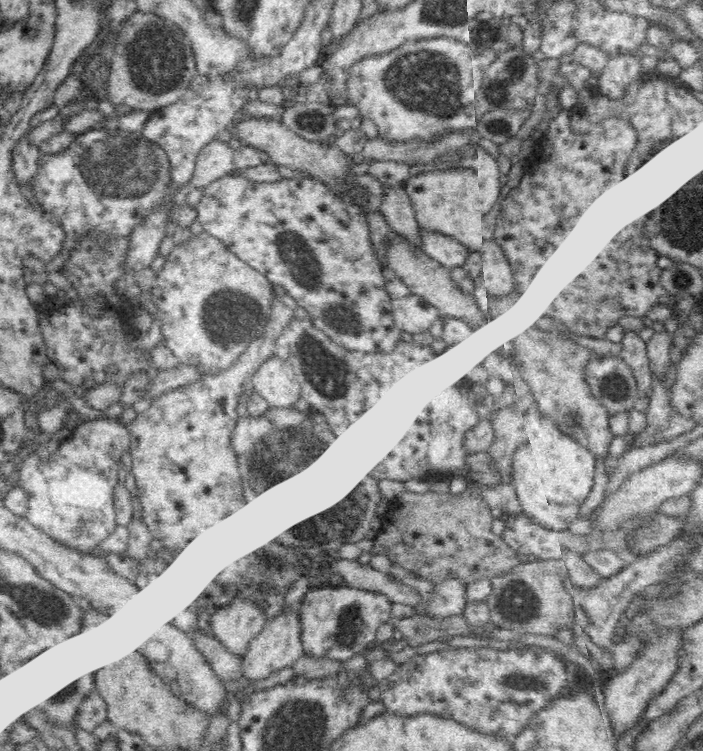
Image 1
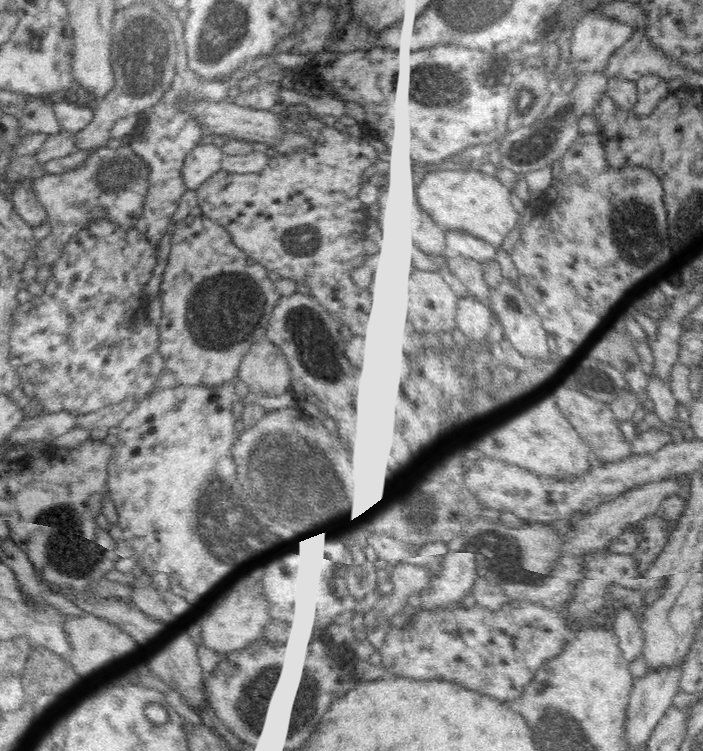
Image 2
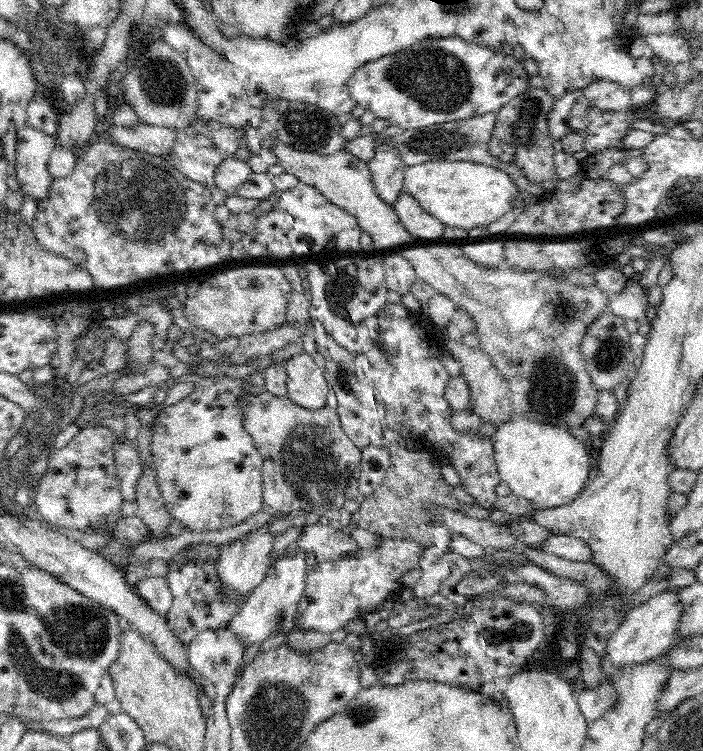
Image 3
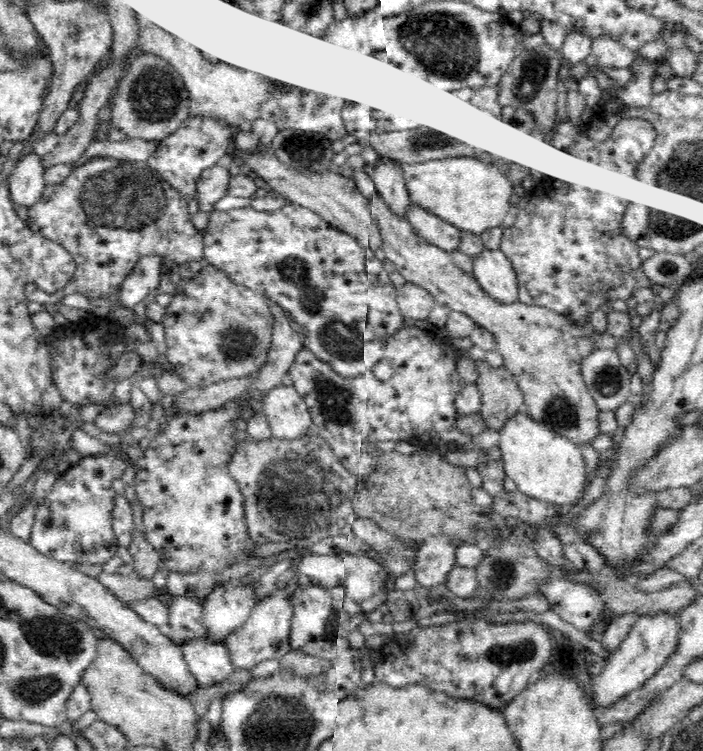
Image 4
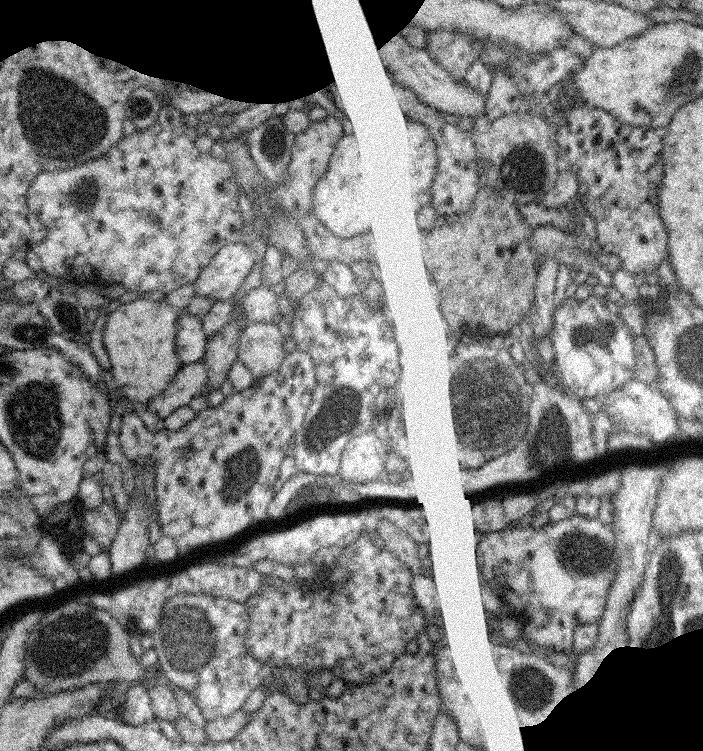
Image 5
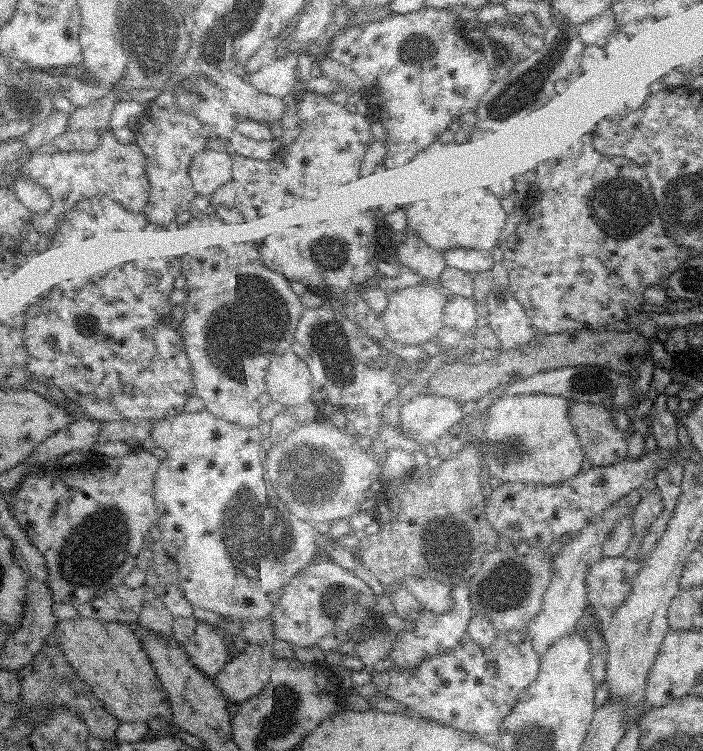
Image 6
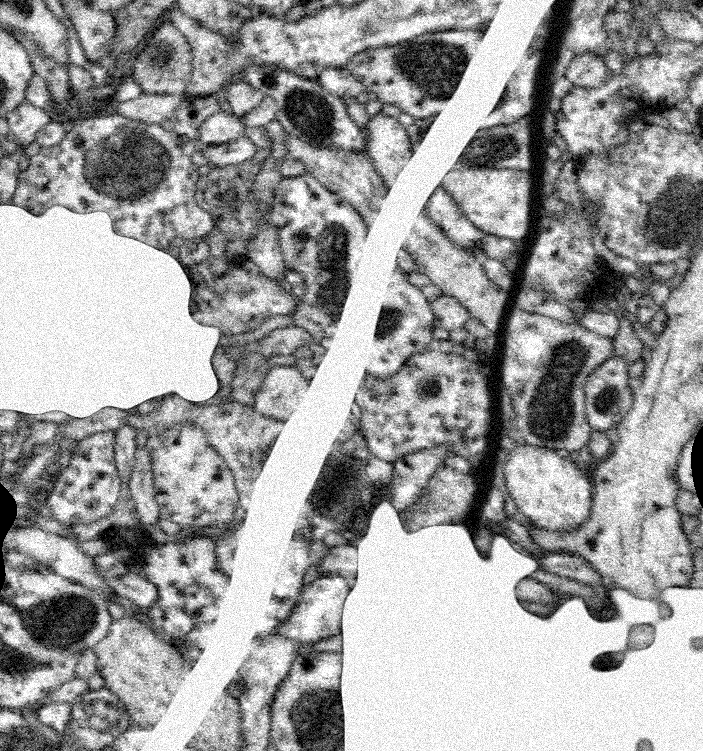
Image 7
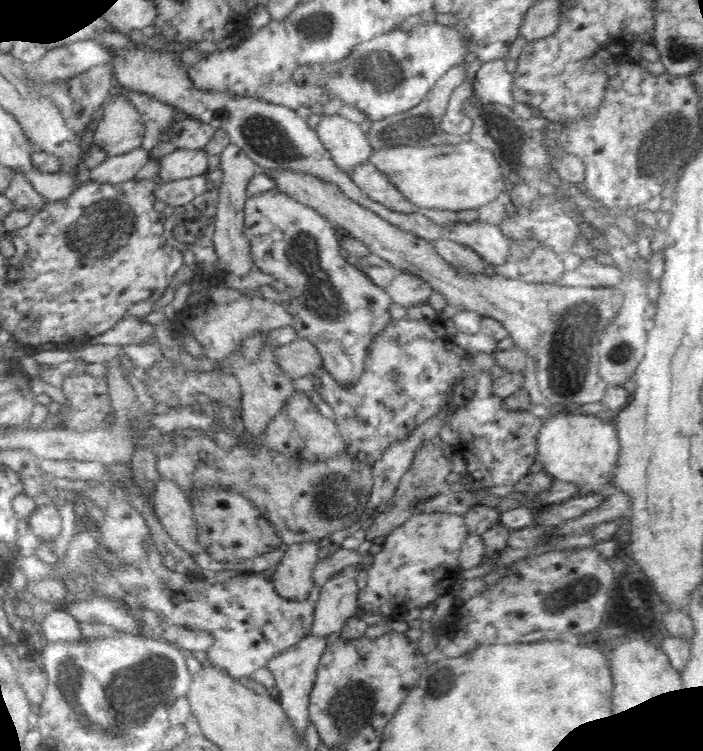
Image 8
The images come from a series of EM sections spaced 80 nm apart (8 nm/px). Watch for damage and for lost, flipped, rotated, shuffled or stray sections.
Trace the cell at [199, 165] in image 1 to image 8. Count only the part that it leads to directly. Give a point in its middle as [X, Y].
[178, 165]

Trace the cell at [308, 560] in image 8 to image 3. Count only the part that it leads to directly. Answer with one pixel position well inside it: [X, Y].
[243, 567]

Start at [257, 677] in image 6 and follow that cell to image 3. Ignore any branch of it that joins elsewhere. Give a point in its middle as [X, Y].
[272, 608]

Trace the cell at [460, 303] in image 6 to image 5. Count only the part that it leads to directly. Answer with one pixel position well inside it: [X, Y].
[260, 304]

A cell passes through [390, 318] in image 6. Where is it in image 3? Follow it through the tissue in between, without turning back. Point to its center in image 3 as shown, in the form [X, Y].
[399, 275]

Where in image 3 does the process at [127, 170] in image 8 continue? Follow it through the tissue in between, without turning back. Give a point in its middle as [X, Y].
[149, 139]

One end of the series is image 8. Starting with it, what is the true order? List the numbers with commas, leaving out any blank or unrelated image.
8, 7, 3, 4, 1, 5, 2, 6

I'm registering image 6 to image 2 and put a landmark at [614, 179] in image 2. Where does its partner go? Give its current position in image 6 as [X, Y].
[601, 167]

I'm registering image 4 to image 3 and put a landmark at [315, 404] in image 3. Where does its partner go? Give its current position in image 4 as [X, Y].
[297, 439]

